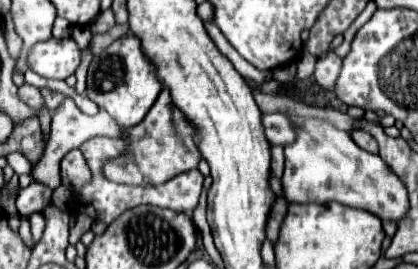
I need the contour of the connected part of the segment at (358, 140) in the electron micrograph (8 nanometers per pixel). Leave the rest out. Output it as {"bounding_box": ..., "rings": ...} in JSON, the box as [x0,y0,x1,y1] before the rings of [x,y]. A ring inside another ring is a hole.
{"bounding_box":[352,131,378,153],"rings":[[[352,131],[352,139],[358,147],[370,151],[370,153],[378,153],[378,143],[374,141],[374,137],[366,131]]]}

